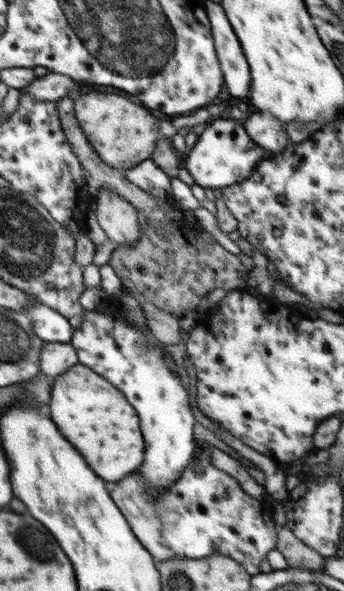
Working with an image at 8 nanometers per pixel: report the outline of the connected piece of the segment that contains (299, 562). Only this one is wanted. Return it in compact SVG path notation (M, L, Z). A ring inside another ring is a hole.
M286 525L279 529L276 549L287 559L289 567L307 571L323 570L327 558L319 555L316 550L303 544Z

